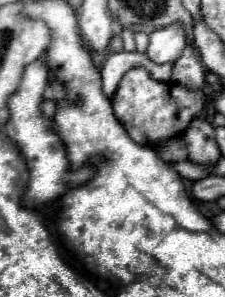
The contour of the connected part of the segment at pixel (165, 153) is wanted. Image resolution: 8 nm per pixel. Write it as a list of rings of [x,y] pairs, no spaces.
[[[172,138],[172,140],[168,140],[164,146],[158,146],[156,152],[158,152],[160,158],[166,160],[166,162],[182,162],[182,160],[186,160],[186,148],[184,148],[182,138]]]

